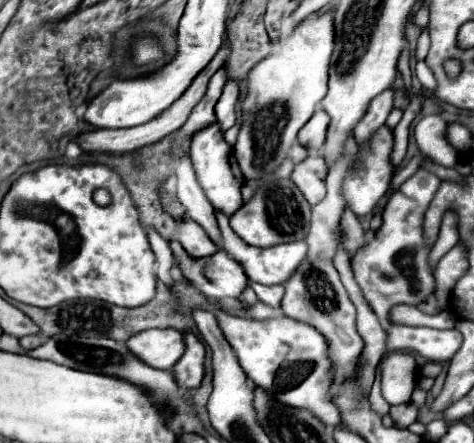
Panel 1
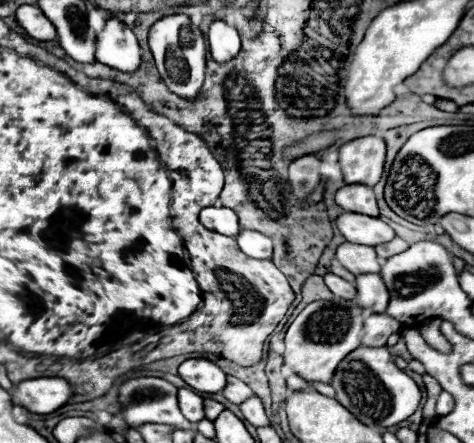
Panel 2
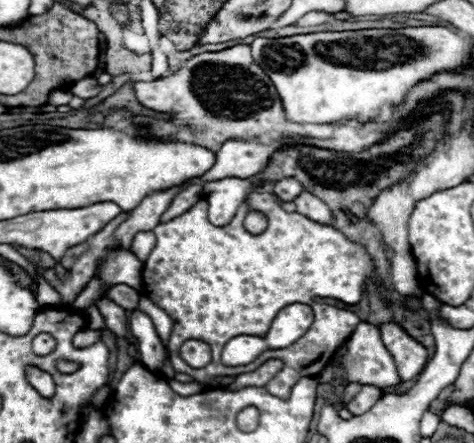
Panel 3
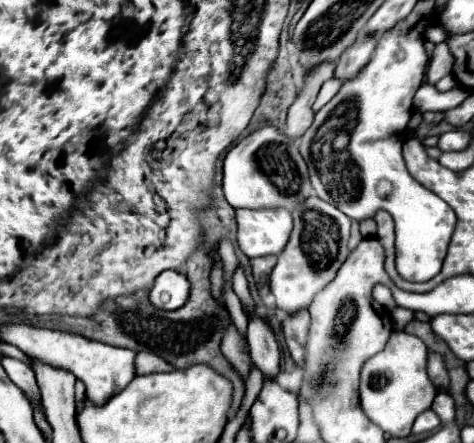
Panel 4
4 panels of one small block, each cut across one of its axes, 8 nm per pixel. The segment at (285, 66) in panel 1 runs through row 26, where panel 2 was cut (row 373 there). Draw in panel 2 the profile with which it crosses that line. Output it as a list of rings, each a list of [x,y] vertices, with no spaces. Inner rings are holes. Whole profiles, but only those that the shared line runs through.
[[[318,300],[310,302],[290,324],[286,332],[286,352],[284,364],[302,376],[306,382],[324,382],[330,384],[336,366],[360,346],[362,324],[368,316],[368,310],[362,310],[356,300]]]

